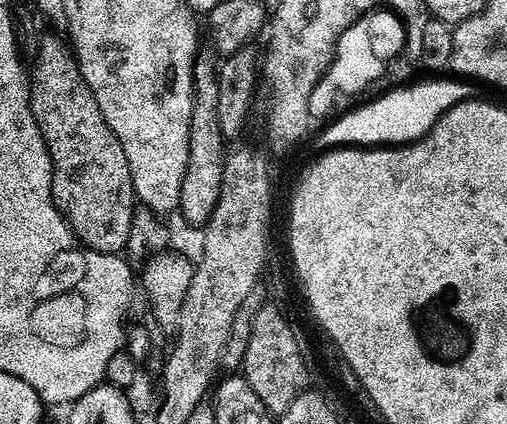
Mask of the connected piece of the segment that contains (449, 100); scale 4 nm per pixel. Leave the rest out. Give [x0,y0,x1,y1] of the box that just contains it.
[319,78,472,146]

